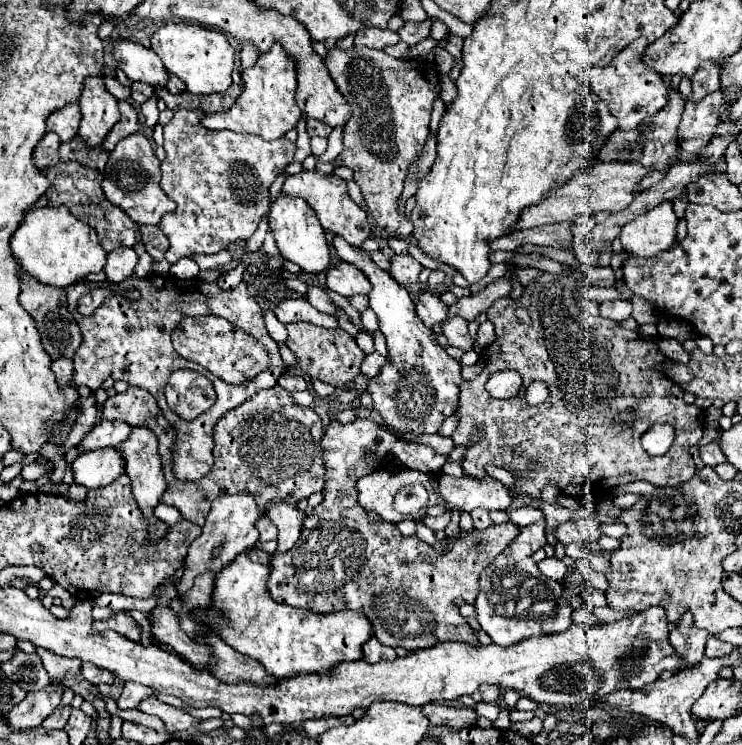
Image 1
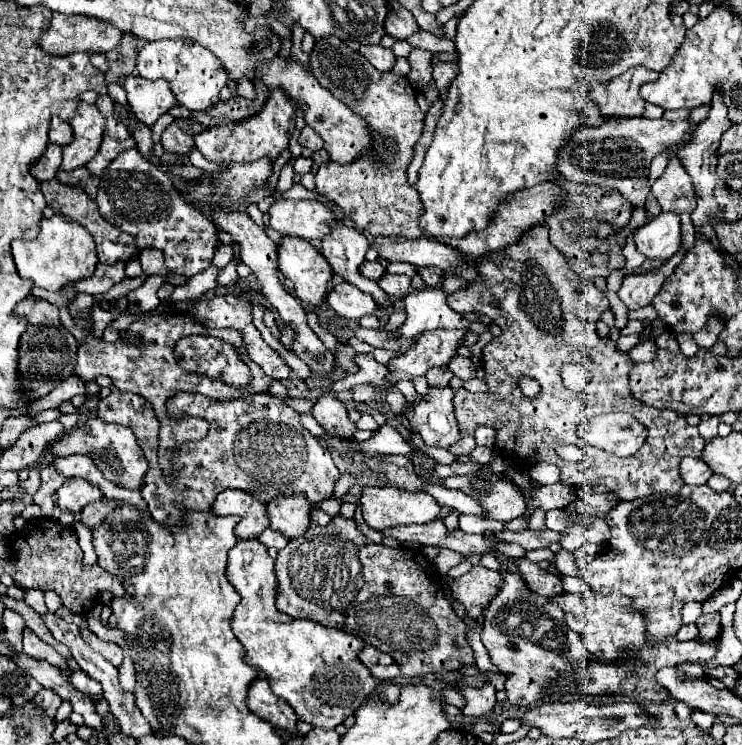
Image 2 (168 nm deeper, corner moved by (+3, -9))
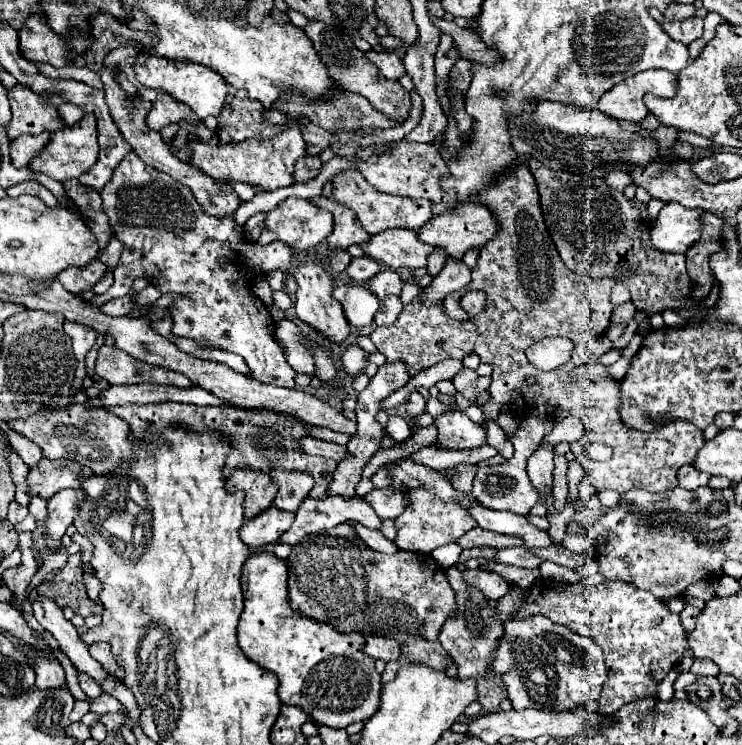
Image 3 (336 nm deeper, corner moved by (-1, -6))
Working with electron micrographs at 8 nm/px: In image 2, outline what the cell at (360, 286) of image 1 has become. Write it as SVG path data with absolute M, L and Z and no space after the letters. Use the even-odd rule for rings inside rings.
M346 281L338 283L328 293L328 303L340 317L354 319L354 321L376 309L376 303L374 303L374 299L370 295L362 293L360 289L356 289L354 285L350 285Z

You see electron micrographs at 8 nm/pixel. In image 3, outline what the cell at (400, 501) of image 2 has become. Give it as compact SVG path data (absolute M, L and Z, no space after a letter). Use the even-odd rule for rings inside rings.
M380 488L380 490L372 490L368 492L368 496L364 496L364 500L372 506L372 510L378 514L378 518L396 518L406 504L406 496L396 490L396 488Z

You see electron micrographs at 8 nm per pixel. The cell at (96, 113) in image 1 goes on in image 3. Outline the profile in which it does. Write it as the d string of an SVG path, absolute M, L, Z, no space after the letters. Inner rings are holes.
M84 114L80 122L76 122L70 128L62 128L58 132L50 134L48 144L32 158L28 164L32 174L46 174L58 182L72 180L82 176L86 170L90 170L98 160L98 130L96 130L96 118L92 114Z

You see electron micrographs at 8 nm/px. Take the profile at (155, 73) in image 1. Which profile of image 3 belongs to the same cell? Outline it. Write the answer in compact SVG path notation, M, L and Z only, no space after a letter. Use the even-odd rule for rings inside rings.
M158 92L158 100L152 106L146 124L148 128L160 132L164 126L168 124L180 124L180 122L188 122L192 126L198 126L200 120L196 116L192 116L192 112L188 112L188 108L184 108L182 104L176 104L176 100L172 100L170 96L164 96L162 92Z

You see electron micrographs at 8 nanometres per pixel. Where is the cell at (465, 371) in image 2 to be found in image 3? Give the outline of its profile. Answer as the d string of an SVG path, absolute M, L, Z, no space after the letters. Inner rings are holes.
M464 368L462 372L458 372L458 376L452 380L454 386L456 386L456 390L464 398L468 398L472 404L476 404L476 400L480 396L480 392L476 390L476 380L478 380L478 374L474 370L468 370L468 368Z

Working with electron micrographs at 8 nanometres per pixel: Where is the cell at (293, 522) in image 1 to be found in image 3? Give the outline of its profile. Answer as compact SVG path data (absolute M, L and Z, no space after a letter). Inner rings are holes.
M272 470L272 478L278 486L274 506L286 512L296 512L300 502L308 496L308 492L314 486L312 476L306 472L298 472L298 470L292 470L292 472Z

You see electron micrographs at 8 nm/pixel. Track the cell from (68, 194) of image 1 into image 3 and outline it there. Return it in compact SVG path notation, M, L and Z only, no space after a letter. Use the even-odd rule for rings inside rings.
M112 236L112 240L108 242L108 248L104 250L104 256L100 256L100 260L104 264L108 264L108 268L114 268L120 260L120 242Z

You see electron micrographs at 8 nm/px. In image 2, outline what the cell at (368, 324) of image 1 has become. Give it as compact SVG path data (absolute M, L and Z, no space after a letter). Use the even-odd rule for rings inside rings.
M440 289L408 293L404 303L408 317L390 339L414 339L418 333L430 329L462 329L470 325L466 317L448 307L446 295Z

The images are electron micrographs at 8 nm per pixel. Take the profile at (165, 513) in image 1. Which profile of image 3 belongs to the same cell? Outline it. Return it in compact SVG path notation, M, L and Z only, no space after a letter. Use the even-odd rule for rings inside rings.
M42 458L36 464L36 468L34 466L30 468L30 472L26 476L28 494L30 496L36 494L36 496L48 500L48 498L52 498L56 492L60 492L64 488L80 488L78 478L92 474L90 468L84 467L87 466L82 466L78 462L72 462L71 460Z

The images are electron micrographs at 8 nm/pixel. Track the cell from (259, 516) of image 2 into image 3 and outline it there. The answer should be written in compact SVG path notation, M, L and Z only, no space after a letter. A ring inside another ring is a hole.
M234 468L230 476L226 478L226 490L246 492L246 518L254 518L268 506L272 506L276 496L276 484L268 474L246 470L246 468Z

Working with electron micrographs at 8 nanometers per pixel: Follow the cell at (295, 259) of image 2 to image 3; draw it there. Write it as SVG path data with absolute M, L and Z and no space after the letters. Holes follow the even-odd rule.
M312 254L304 256L300 260L300 264L296 266L294 278L298 282L298 292L296 292L296 316L312 326L314 330L318 330L324 338L328 338L334 344L342 344L348 336L350 336L350 324L342 314L340 302L336 302L332 298L332 276L328 272L328 268L324 268L322 262L318 262Z

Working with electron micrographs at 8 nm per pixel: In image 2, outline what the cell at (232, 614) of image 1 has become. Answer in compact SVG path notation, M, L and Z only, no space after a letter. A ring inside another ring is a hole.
M258 539L236 543L228 553L228 569L226 577L232 587L238 591L242 601L238 603L232 617L232 631L238 641L244 645L244 663L260 667L266 675L274 695L292 705L300 721L308 721L314 727L334 729L348 715L356 713L356 709L368 699L372 687L376 687L376 679L370 671L360 663L358 653L364 647L364 641L352 633L346 633L336 627L324 627L306 619L292 619L280 613L274 605L276 601L276 575L274 575L274 559L268 555L266 547L258 543Z

